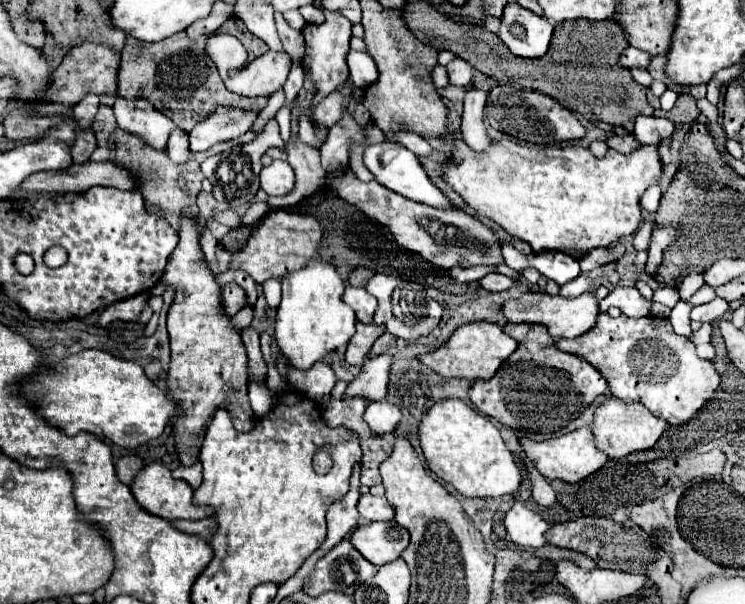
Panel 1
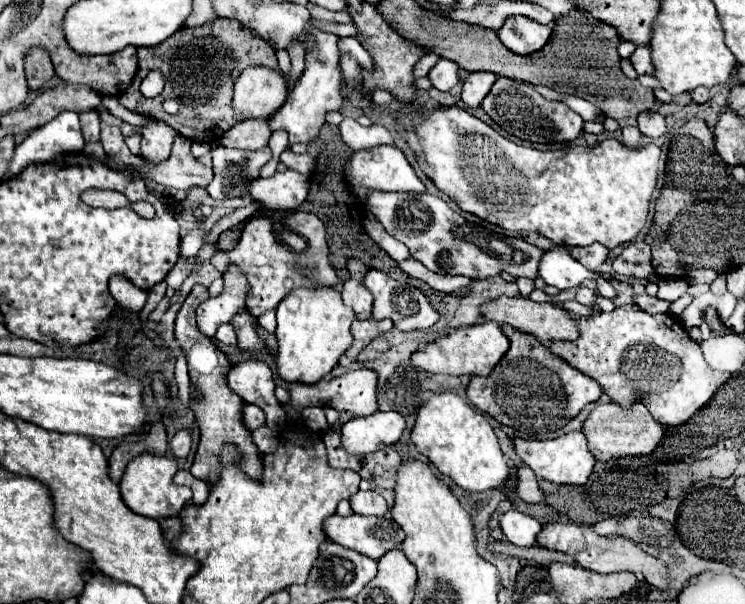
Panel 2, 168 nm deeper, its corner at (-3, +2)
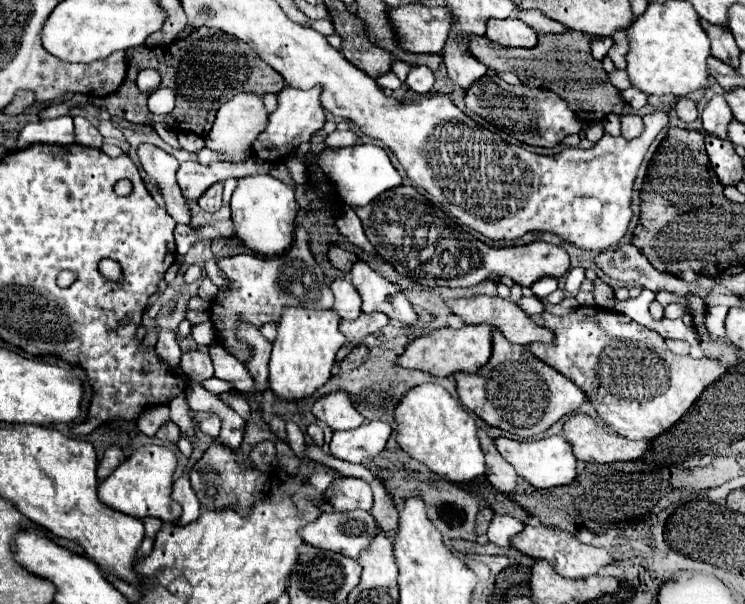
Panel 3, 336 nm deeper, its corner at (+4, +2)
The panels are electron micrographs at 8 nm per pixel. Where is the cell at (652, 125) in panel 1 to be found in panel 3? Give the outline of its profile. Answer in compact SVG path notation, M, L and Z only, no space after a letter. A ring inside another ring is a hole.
M626 114L622 116L622 136L624 138L638 138L644 132L644 120L642 116L636 114Z

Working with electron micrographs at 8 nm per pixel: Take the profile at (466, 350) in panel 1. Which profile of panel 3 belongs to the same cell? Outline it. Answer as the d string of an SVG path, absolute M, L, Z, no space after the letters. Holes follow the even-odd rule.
M480 324L480 326L462 326L458 330L454 328L440 328L426 336L416 338L406 346L406 352L398 358L398 364L402 368L412 370L424 370L434 376L450 376L456 372L478 372L482 368L492 350L492 326Z

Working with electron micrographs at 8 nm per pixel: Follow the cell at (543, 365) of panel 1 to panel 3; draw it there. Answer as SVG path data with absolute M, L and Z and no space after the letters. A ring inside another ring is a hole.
M498 330L492 332L492 358L474 374L458 372L458 396L466 408L490 426L508 430L522 438L532 438L548 430L562 416L578 410L586 396L572 380L536 358L526 346L516 346Z

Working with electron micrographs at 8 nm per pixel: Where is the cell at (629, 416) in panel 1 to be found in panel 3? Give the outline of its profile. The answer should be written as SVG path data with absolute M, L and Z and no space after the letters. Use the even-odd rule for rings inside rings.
M576 414L568 418L564 424L564 438L570 440L578 460L600 464L636 460L648 448L646 440L628 440L616 432L610 432L590 414Z

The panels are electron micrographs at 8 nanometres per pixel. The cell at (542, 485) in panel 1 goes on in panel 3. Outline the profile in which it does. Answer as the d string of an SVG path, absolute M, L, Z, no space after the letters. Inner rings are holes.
M478 430L478 438L480 438L482 450L484 450L484 454L486 454L486 464L488 464L488 472L486 472L486 474L488 474L490 484L492 484L496 490L504 492L504 494L516 492L518 474L516 474L516 470L512 468L512 464L508 464L508 462L500 456L494 440L488 438L488 434L486 434L484 430Z

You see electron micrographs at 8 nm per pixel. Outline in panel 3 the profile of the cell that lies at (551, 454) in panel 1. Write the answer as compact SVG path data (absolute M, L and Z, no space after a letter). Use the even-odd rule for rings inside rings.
M548 436L548 438L542 438L542 440L534 440L534 442L518 442L518 440L510 440L510 438L496 438L494 442L496 442L496 448L500 450L500 454L534 488L554 488L554 486L572 484L572 480L578 474L578 470L576 470L578 460L572 452L570 442L564 436Z

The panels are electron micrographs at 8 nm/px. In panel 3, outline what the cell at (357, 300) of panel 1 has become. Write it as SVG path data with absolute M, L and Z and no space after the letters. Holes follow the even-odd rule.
M334 280L330 288L336 298L334 310L338 312L338 316L344 320L356 320L360 314L360 304L362 304L358 290L348 280Z

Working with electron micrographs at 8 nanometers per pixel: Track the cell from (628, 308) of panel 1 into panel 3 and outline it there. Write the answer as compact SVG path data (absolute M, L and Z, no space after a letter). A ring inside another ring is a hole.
M532 296L532 298L520 298L518 302L520 302L520 308L524 308L530 316L538 316L538 314L542 314L546 310L544 304L536 296Z

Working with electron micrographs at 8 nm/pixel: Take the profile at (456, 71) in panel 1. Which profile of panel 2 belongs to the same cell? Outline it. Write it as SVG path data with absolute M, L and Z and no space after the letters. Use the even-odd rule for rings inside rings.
M441 58L427 74L427 78L431 80L433 88L441 90L441 92L449 92L457 82L459 82L459 66L451 60Z

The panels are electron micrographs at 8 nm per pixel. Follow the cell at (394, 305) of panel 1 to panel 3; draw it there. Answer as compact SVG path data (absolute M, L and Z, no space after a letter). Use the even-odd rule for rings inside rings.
M358 260L352 270L352 284L362 296L362 312L384 312L390 320L414 326L418 320L416 310L400 290L400 286L388 282L384 276L374 272L366 262Z

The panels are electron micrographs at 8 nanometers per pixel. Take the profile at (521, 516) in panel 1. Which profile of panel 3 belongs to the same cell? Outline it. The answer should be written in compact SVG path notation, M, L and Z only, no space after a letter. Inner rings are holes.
M494 514L490 528L488 528L488 540L498 546L512 546L512 536L518 534L522 528L524 524L516 518Z

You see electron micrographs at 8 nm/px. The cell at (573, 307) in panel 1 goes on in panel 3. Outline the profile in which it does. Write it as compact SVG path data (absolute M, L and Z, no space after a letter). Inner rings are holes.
M474 296L474 298L458 298L458 300L450 300L448 306L452 308L454 314L458 314L466 324L490 324L494 328L498 328L510 342L514 344L522 344L522 346L530 346L534 342L552 342L554 334L544 328L538 326L516 302L504 300L500 296Z

